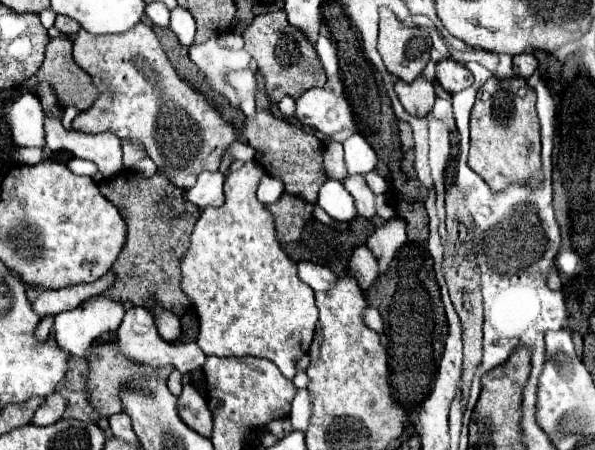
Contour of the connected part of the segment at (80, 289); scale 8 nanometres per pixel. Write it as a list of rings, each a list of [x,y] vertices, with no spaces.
[[[106,274],[100,280],[90,282],[90,284],[78,284],[78,286],[68,286],[68,288],[60,288],[60,290],[42,290],[38,294],[38,298],[32,302],[32,310],[38,314],[38,318],[56,316],[60,312],[74,310],[86,298],[98,296],[106,288],[110,288],[112,280],[114,280],[112,274]]]

